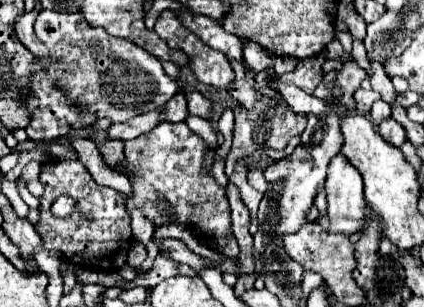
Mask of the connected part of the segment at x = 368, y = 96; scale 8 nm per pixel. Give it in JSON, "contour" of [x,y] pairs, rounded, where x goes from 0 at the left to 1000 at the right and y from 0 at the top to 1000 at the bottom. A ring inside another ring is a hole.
{"contour":[[[842,290],[837,296],[837,329],[842,329],[842,368],[847,375],[870,375],[870,355],[875,342],[894,322],[899,309],[889,296],[856,296],[856,290]]]}

